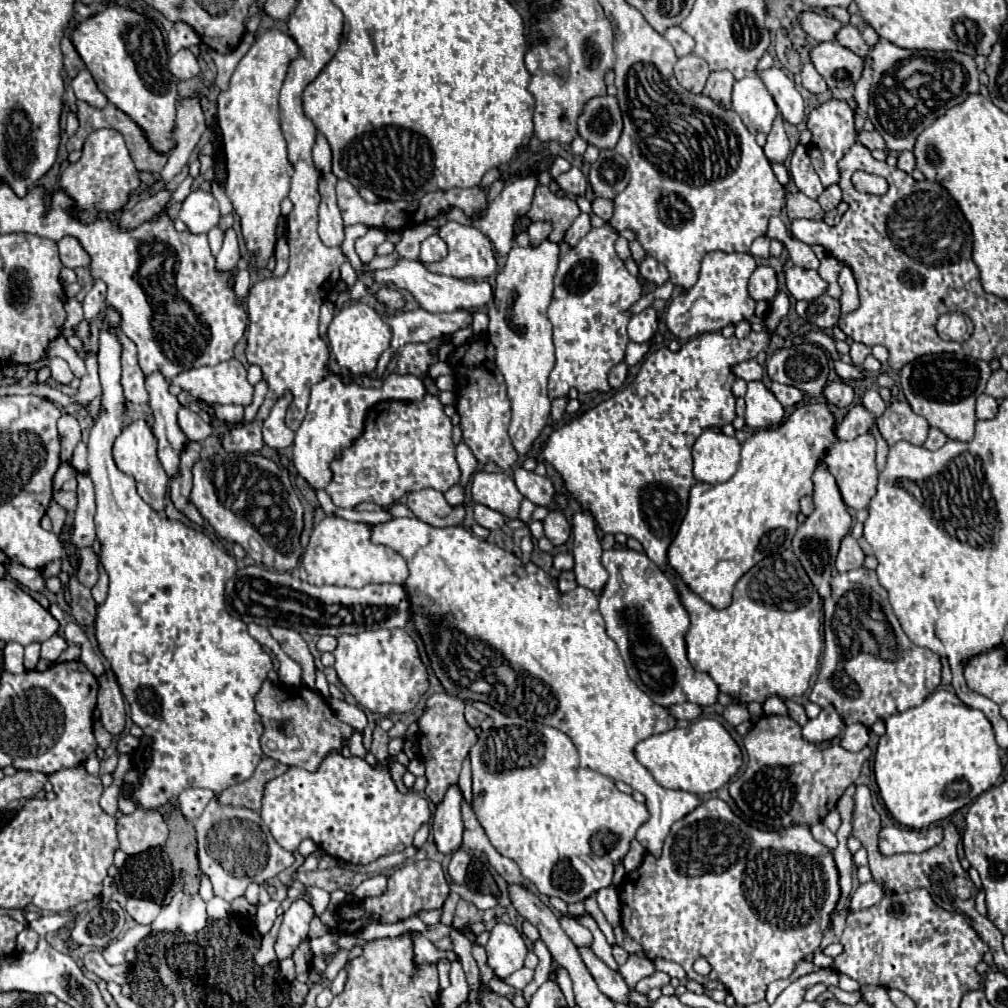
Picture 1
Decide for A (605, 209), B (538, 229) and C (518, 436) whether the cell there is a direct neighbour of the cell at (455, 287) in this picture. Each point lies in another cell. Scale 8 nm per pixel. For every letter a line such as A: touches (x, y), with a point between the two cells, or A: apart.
A: apart
B: apart
C: touches (491, 299)

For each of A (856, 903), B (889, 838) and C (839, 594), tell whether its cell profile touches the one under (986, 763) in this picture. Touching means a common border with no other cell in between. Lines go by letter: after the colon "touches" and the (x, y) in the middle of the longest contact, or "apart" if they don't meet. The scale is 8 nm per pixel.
A: apart
B: touches (917, 828)
C: touches (915, 706)

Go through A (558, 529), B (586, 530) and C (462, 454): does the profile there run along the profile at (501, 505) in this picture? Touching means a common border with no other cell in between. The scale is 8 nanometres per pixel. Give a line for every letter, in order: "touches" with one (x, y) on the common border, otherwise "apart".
A: apart
B: apart
C: touches (472, 476)

